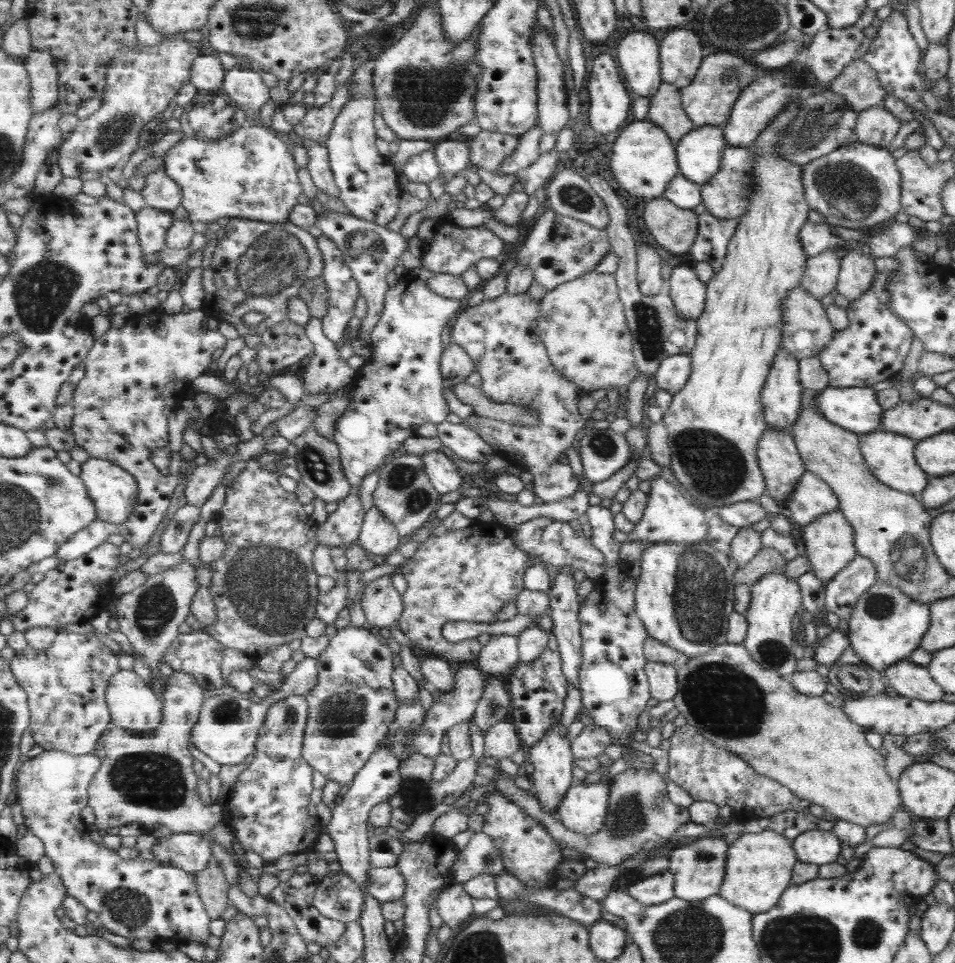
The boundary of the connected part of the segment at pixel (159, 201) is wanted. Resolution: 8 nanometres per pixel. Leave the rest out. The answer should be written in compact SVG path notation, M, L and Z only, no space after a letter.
M165 169L150 173L147 176L146 187L141 192L146 198L147 206L172 213L185 201L182 186Z

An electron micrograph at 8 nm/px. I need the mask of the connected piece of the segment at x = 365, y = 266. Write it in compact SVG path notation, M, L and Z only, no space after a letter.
M332 210L323 211L318 216L318 228L323 234L336 240L342 250L346 264L352 268L356 280L360 284L361 295L367 300L368 316L363 320L363 333L372 334L381 322L386 308L387 294L390 291L388 276L402 262L402 254L410 248L410 239L404 234L388 230L377 222L347 215Z

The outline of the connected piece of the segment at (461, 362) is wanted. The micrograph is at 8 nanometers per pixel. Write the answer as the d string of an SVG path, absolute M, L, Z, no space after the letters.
M451 342L445 349L445 357L442 362L443 375L446 382L455 386L467 383L470 374L476 370L476 364L472 356L464 346Z

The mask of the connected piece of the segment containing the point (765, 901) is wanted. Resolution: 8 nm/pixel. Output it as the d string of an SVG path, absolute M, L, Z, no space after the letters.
M772 830L742 834L730 848L730 866L726 866L726 886L721 886L722 898L734 902L734 906L764 913L778 904L778 898L791 886L791 875L797 858L790 843Z

